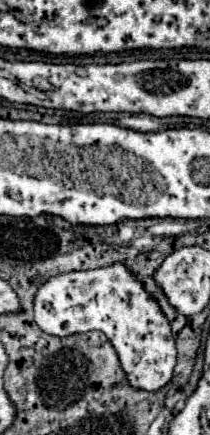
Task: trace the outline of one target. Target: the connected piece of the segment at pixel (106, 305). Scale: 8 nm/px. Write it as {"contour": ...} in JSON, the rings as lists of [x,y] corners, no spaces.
{"contour":[[[122,265],[90,271],[72,271],[48,279],[34,297],[34,322],[49,335],[66,337],[100,329],[118,351],[122,369],[132,387],[156,391],[172,379],[176,345],[158,303],[146,295],[142,283]]]}

